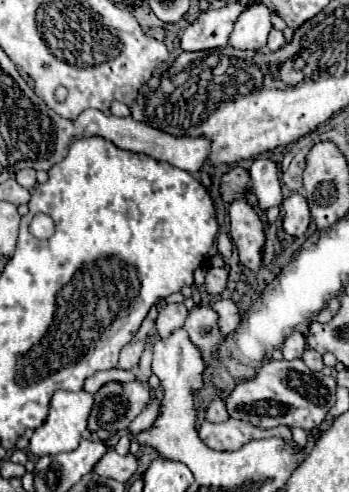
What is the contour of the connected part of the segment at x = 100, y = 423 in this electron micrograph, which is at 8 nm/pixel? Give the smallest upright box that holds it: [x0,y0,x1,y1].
[88,379,150,431]

